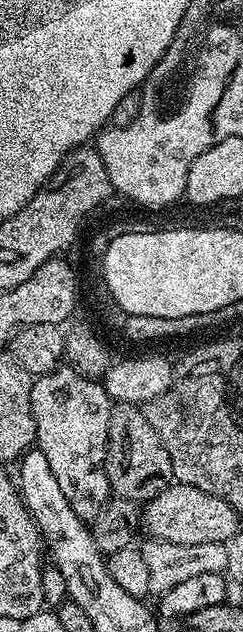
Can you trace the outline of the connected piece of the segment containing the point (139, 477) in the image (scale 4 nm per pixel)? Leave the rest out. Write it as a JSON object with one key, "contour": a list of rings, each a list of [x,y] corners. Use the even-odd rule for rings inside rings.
{"contour":[[[126,401],[114,404],[109,416],[107,468],[112,496],[138,503],[155,499],[155,495],[174,484],[171,455],[167,455],[167,447],[163,447],[142,406],[132,405]]]}

